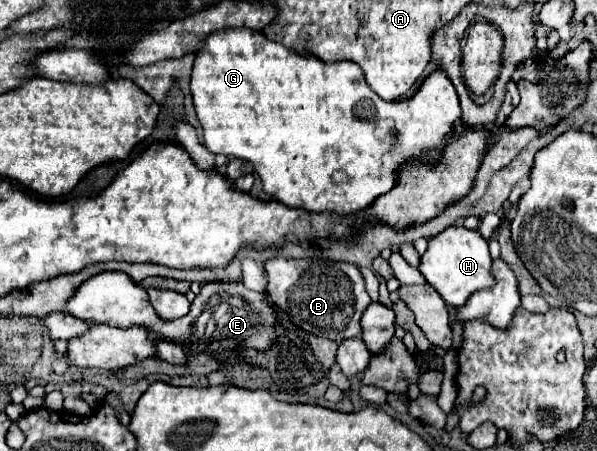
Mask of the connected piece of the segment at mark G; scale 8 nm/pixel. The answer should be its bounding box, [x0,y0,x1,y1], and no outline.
[191,28,461,216]

